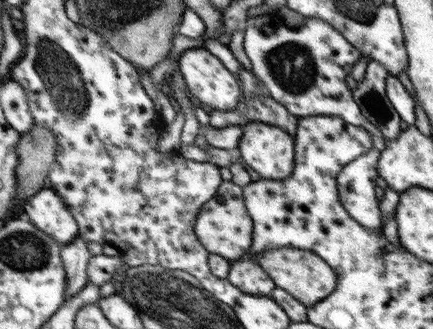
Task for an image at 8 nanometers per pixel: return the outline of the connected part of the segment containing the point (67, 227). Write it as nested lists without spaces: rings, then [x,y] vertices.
[[[50,186],[28,198],[24,208],[30,223],[62,246],[68,245],[79,235],[79,224],[76,223],[75,216],[67,209],[58,191]]]

